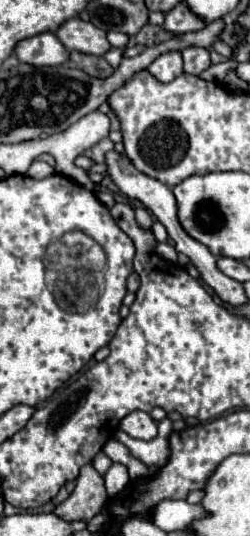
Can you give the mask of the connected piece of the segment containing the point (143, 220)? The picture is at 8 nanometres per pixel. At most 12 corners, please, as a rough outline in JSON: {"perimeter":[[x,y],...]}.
{"perimeter":[[143,207],[135,209],[135,221],[141,229],[149,231],[153,217]]}

